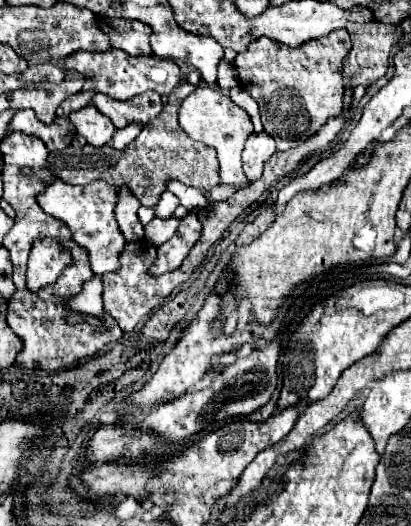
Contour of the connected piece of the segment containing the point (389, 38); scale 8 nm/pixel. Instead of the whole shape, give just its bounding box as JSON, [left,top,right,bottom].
[344,23,394,85]

